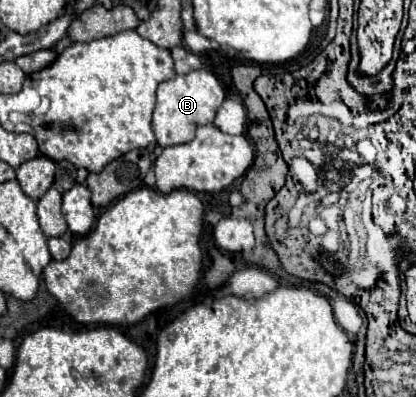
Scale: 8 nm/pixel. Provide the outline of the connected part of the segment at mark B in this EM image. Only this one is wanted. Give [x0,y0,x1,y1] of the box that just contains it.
[153,66,226,147]

